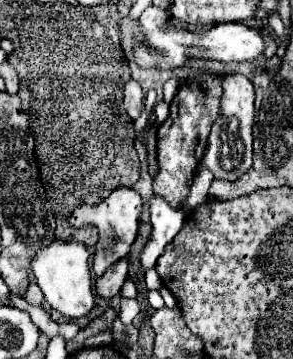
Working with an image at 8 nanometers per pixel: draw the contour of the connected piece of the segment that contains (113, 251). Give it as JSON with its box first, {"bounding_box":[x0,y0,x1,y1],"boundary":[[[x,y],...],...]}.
{"bounding_box":[67,187,141,277],"boundary":[[[119,187],[115,189],[105,201],[101,201],[95,207],[83,205],[75,209],[67,221],[73,227],[83,227],[85,223],[95,223],[99,229],[99,241],[95,245],[95,255],[93,255],[93,273],[95,277],[101,277],[111,265],[115,265],[119,259],[127,257],[129,247],[133,245],[139,229],[139,217],[141,217],[141,197],[135,189],[131,187]]]}

